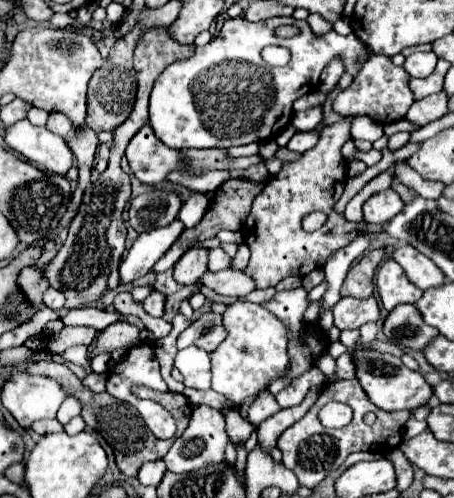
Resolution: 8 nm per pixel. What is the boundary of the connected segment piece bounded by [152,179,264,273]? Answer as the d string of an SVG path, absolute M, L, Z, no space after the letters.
M230 179L230 181L226 181L222 187L216 189L216 193L214 193L212 201L210 201L208 211L206 211L206 215L202 217L202 221L200 221L196 227L186 229L184 235L180 235L180 239L174 243L174 247L166 251L166 255L160 259L160 263L154 265L152 271L154 271L154 273L160 273L160 271L166 271L166 269L174 267L176 261L178 261L192 245L196 245L196 243L200 243L200 241L204 241L204 239L216 237L216 233L222 231L222 229L238 231L238 229L244 225L244 221L246 221L246 217L248 217L248 213L250 213L252 201L256 199L256 195L258 195L262 189L264 189L264 183L254 183L254 181L248 181L248 179Z

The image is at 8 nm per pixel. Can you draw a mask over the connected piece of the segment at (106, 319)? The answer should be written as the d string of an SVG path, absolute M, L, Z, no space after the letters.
M75 308L68 311L66 319L68 319L68 325L72 325L72 327L78 327L78 325L86 327L88 325L88 327L94 327L94 329L102 331L110 323L118 321L120 313L106 313L105 309L97 308Z

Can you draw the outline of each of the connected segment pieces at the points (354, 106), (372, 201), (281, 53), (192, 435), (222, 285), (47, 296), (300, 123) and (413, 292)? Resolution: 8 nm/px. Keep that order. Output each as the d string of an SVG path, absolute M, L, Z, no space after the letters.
M372 55L360 69L360 73L356 73L354 81L350 83L350 87L342 89L340 95L334 99L332 103L332 111L342 115L342 117L350 117L350 115L366 115L376 123L394 123L398 119L404 119L404 115L408 113L410 105L414 103L412 91L408 87L408 79L410 75L402 69L396 67L390 57L386 55Z
M386 189L382 193L372 195L364 203L364 221L374 223L374 225L384 225L392 221L402 211L402 207L404 203L400 195L394 189Z
M267 46L264 51L262 51L262 57L264 61L271 66L284 66L290 61L289 51L280 46Z
M198 405L194 409L194 413L192 413L192 419L190 419L186 431L174 441L174 445L166 453L164 463L174 473L196 471L196 469L200 469L204 465L212 465L212 463L224 461L224 453L228 442L228 436L225 432L224 415L220 411L216 411L216 409L212 409L212 407Z
M230 267L222 269L218 273L208 271L202 277L202 283L220 295L230 295L236 299L242 299L256 289L256 283L252 283L250 275L246 275L244 271L234 271Z
M50 287L50 289L44 293L44 305L46 305L46 307L58 311L58 309L64 307L64 303L66 303L66 297L64 297L64 293L62 293L60 289Z
M320 107L302 111L302 113L294 113L294 117L292 117L292 125L298 133L306 133L306 131L316 129L320 121L322 121L322 109Z
M388 259L378 269L376 287L386 311L392 311L396 305L402 303L416 303L422 295L422 289L408 281L402 267L394 259Z

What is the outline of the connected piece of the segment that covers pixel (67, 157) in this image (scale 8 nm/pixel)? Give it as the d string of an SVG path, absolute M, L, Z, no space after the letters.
M32 107L24 121L14 123L6 129L6 143L28 161L42 165L44 171L66 175L74 165L74 155L64 137L50 133L46 127L36 127L46 125L46 119L46 111Z

